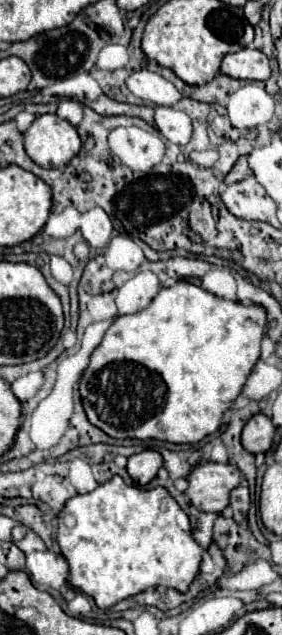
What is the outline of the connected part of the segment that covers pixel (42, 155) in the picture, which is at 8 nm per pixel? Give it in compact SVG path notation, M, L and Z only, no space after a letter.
M57 114L37 116L23 136L25 152L43 168L65 166L81 150L81 138L75 126Z

